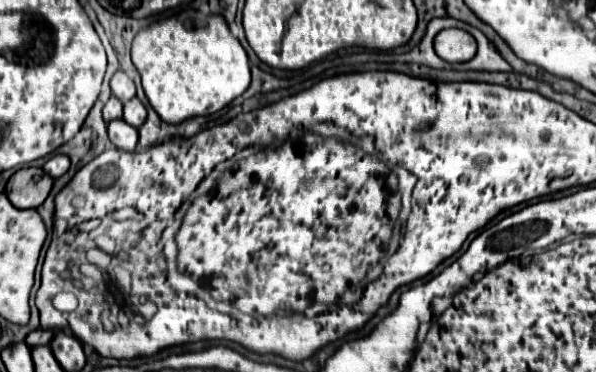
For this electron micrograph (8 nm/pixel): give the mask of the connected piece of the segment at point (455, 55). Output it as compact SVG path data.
M445 29L435 37L435 53L447 63L467 62L475 56L476 52L477 43L467 31Z

